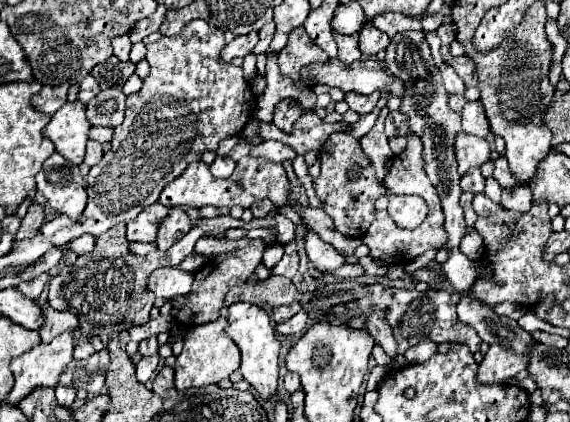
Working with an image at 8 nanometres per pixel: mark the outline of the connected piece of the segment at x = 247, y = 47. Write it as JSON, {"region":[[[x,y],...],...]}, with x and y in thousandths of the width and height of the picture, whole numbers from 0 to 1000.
{"region":[[[449,73],[439,78],[439,83],[421,83],[421,88],[407,92],[407,97],[389,116],[386,140],[389,140],[393,149],[404,149],[411,135],[432,135],[432,130],[446,116],[449,102],[453,102],[453,78],[449,78]]]}

